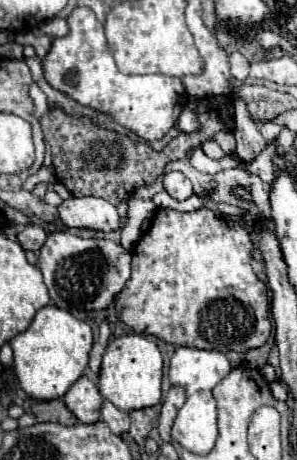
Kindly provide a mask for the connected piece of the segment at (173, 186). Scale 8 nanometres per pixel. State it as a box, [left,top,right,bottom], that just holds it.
[164,171,194,201]

